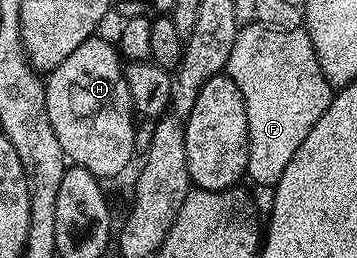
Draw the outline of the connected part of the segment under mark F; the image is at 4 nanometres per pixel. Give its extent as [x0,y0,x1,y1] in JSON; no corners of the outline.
[228,21,333,187]

